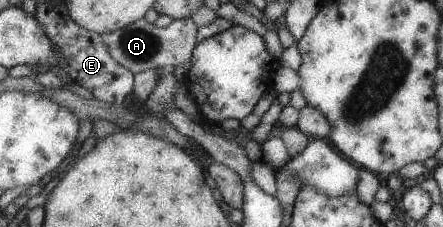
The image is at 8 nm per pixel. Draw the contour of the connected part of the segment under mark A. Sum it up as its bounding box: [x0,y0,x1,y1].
[103,17,199,74]

